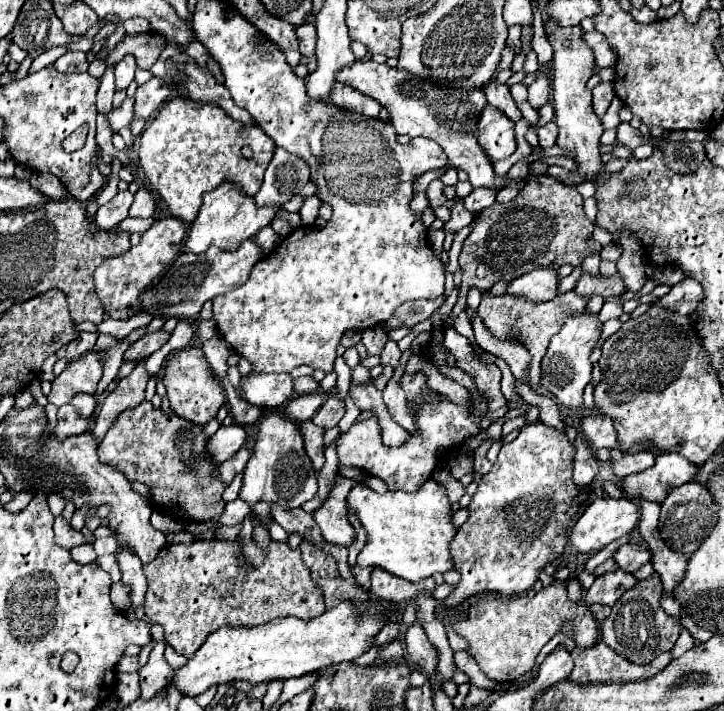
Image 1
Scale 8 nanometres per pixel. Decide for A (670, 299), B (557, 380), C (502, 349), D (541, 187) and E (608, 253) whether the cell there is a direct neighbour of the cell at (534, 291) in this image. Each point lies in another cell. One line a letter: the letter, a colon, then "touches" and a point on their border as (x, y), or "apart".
A: apart
B: apart
C: apart
D: touches (533, 270)
E: apart

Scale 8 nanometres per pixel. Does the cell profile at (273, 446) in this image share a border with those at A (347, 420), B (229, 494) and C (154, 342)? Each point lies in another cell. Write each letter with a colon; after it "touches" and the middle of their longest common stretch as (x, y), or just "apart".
A: apart
B: touches (242, 485)
C: apart

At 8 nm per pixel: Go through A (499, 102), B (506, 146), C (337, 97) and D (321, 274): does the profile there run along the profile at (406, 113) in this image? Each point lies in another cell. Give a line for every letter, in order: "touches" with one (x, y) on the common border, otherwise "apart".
A: touches (485, 95)
B: touches (477, 137)
C: touches (366, 95)
D: touches (436, 142)

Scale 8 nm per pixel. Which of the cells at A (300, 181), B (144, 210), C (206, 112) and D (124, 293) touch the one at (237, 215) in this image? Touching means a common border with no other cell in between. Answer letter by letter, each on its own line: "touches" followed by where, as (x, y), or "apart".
A: touches (264, 206)
B: apart
C: touches (214, 189)
D: touches (185, 238)

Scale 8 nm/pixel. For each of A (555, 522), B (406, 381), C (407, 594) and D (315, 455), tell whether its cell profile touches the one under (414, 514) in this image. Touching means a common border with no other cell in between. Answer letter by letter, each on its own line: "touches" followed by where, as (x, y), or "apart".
A: touches (450, 549)
B: touches (408, 491)
C: touches (401, 577)
D: apart

